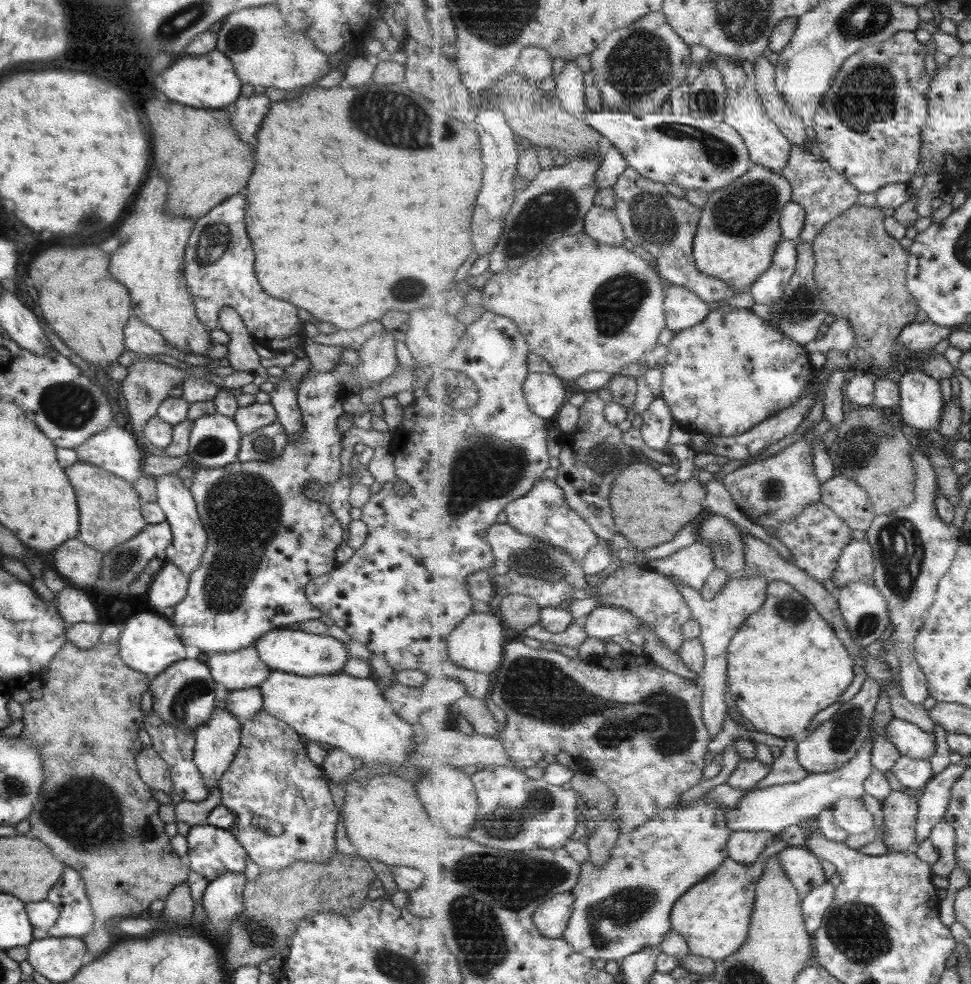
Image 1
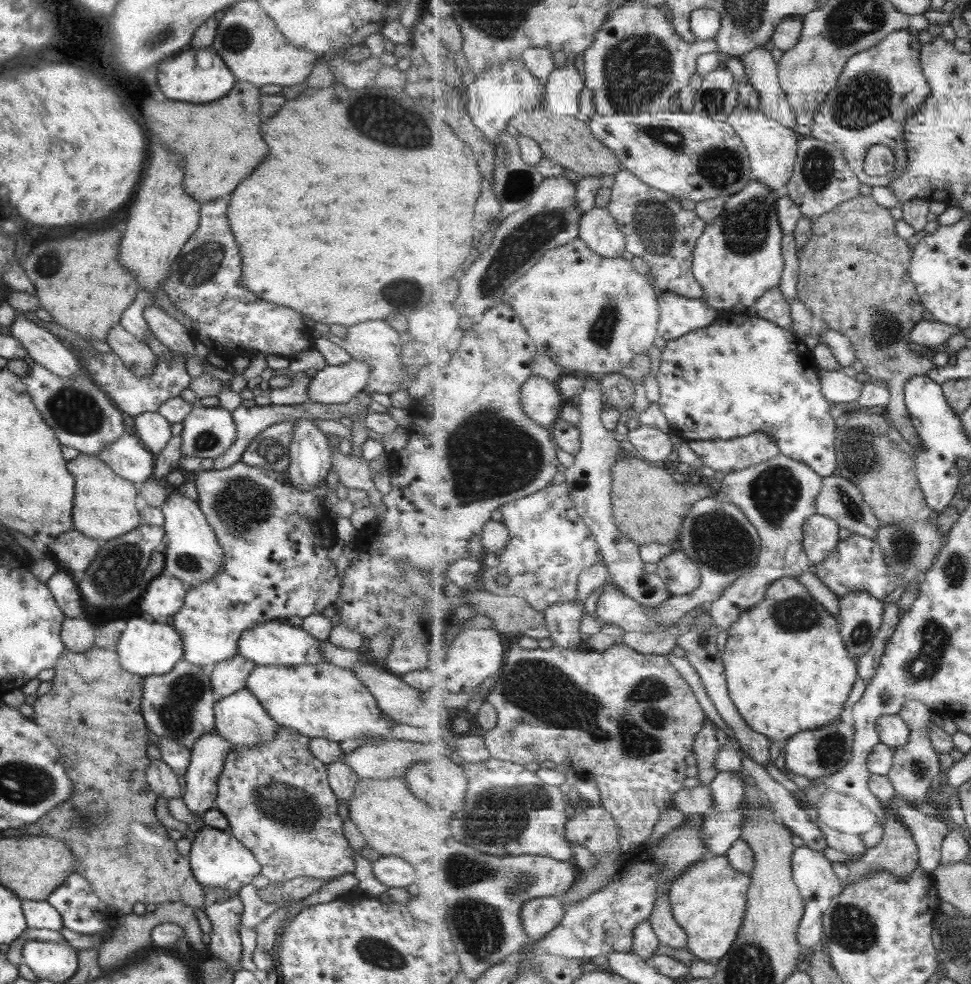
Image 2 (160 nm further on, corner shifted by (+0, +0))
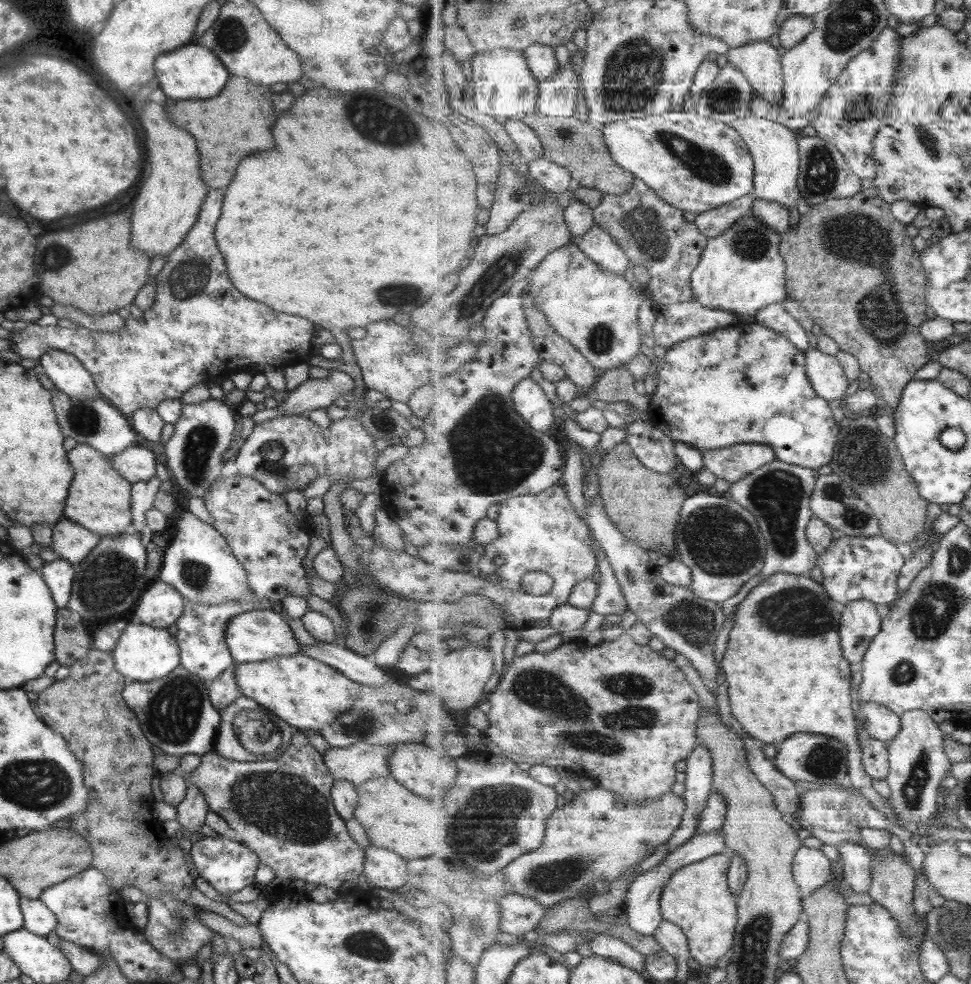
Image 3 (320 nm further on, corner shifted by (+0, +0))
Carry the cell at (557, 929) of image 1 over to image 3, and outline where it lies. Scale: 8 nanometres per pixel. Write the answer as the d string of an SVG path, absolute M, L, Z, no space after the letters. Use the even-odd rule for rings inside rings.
M509 893L501 900L502 907L502 932L514 934L516 936L525 936L529 932L541 930L542 920L546 918L546 912L549 910L547 906L541 902L537 902L530 896L522 894Z

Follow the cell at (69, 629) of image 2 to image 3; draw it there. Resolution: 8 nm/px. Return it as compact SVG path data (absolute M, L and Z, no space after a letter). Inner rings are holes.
M65 607L56 610L53 632L54 660L59 665L69 666L83 658L91 648L92 636L80 621L73 620Z

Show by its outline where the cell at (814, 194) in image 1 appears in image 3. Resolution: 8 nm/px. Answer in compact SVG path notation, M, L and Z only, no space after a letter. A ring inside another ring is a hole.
M800 135L798 139L802 170L799 173L799 186L803 200L811 206L824 203L829 199L849 198L861 192L861 177L857 176L845 161L839 148L821 136Z

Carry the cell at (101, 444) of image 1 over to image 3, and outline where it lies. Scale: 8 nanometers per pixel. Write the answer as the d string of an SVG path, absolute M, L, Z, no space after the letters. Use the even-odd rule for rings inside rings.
M138 444L128 446L123 452L109 458L111 466L131 486L155 476L156 461L153 453Z

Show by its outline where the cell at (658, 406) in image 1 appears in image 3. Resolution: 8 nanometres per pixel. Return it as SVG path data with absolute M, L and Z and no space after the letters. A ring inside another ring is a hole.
M649 421L627 424L625 440L637 458L655 473L672 474L677 464L675 441Z

